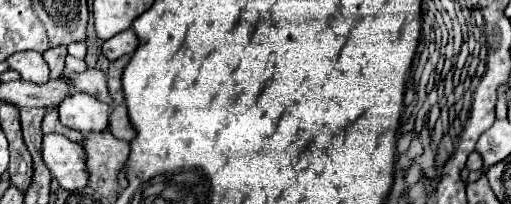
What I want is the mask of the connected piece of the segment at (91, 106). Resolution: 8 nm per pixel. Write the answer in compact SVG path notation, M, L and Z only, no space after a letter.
M73 92L71 96L67 96L65 100L61 100L59 104L59 120L61 124L69 126L69 128L75 128L79 132L101 132L107 128L107 122L109 122L109 104L105 102L99 102L95 96L87 96L85 92Z

